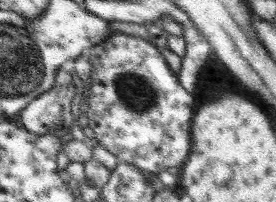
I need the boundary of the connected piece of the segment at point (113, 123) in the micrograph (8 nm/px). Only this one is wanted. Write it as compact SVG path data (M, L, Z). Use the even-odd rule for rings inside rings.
M115 33L105 42L87 50L94 64L91 73L91 108L88 119L98 143L113 151L124 163L132 163L145 171L161 174L169 168L182 169L193 152L195 95L187 91L175 74L163 51L150 39L135 34Z

